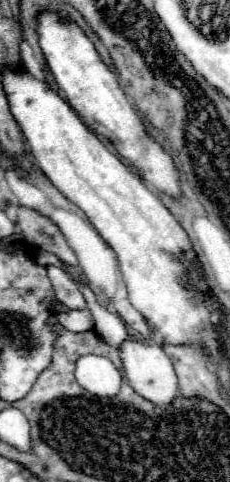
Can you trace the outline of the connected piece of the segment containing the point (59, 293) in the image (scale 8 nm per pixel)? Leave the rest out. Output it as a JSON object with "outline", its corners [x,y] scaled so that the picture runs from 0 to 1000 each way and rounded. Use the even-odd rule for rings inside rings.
{"outline":[[[209,550],[209,575],[226,583],[226,595],[243,604],[243,616],[261,629],[278,629],[304,641],[374,641],[374,624],[339,600],[339,591],[304,579],[296,566],[278,566],[252,554]]]}

